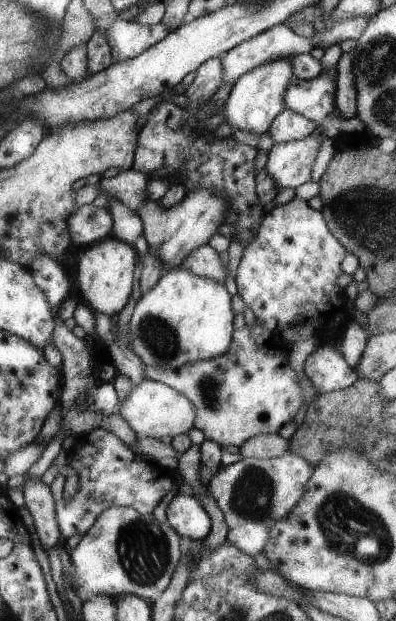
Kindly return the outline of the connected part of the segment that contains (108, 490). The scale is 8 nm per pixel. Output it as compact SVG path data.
M107 428L94 429L89 435L82 433L75 439L78 442L69 450L69 466L79 478L78 492L69 501L64 500L62 487L66 484L66 474L59 474L51 484L64 540L74 534L88 534L100 515L113 506L134 507L143 515L152 514L177 482L174 472L134 452L115 432Z

